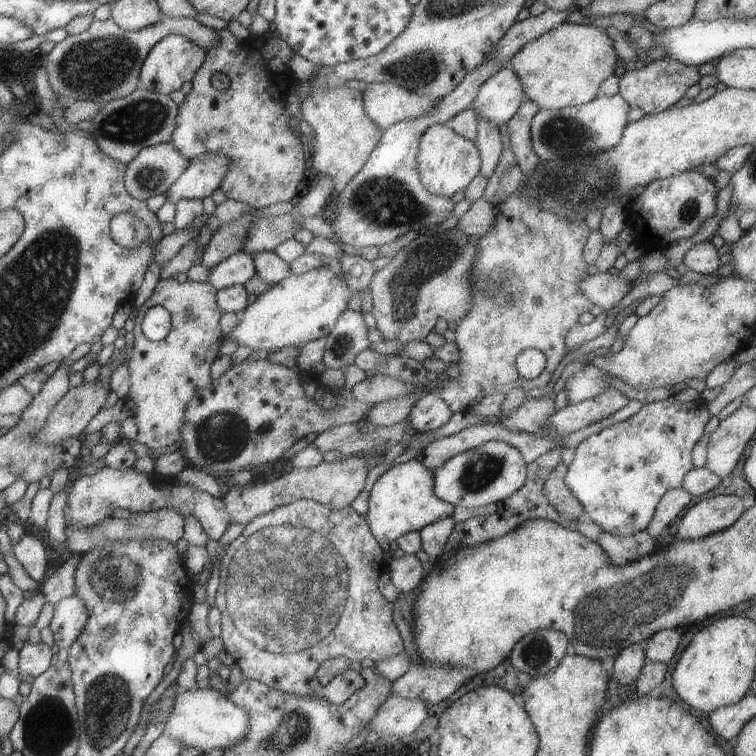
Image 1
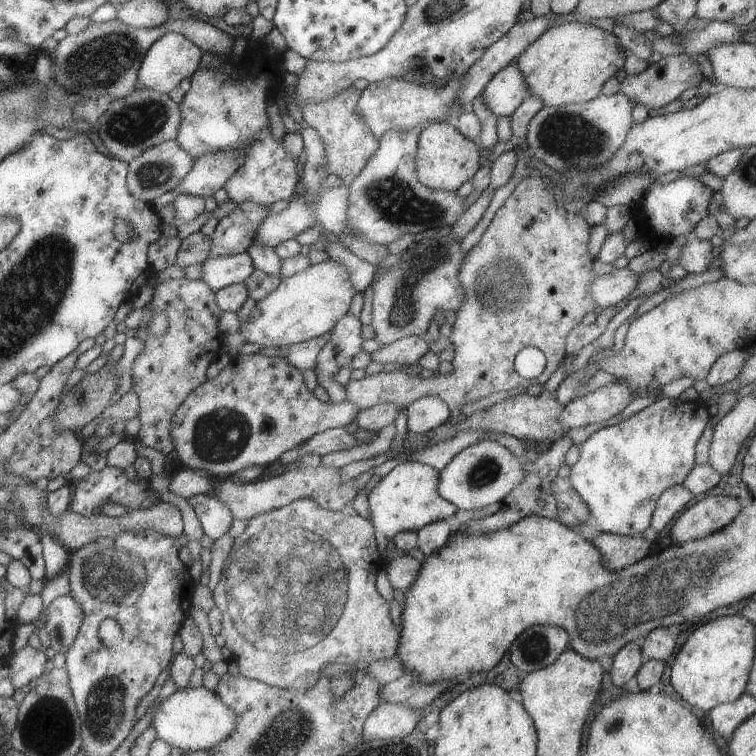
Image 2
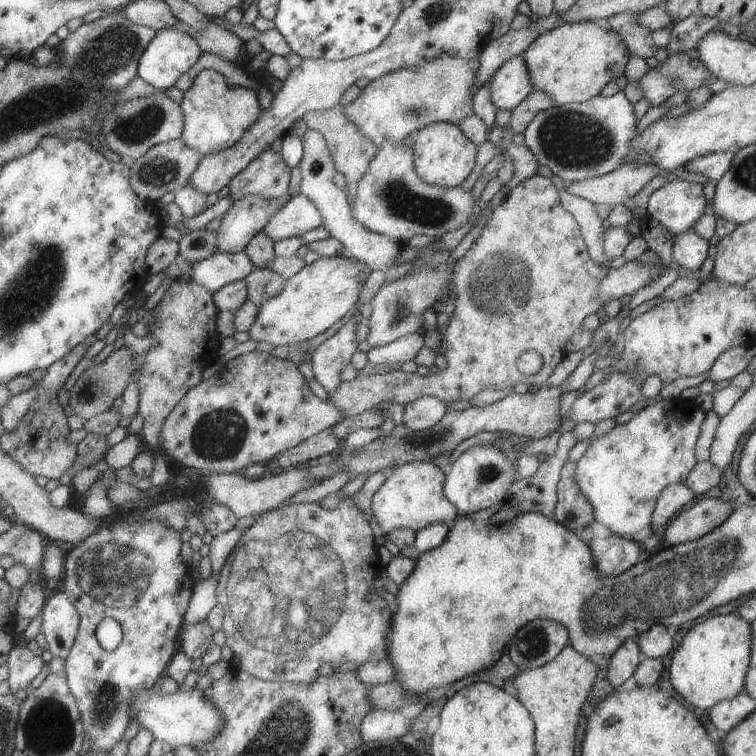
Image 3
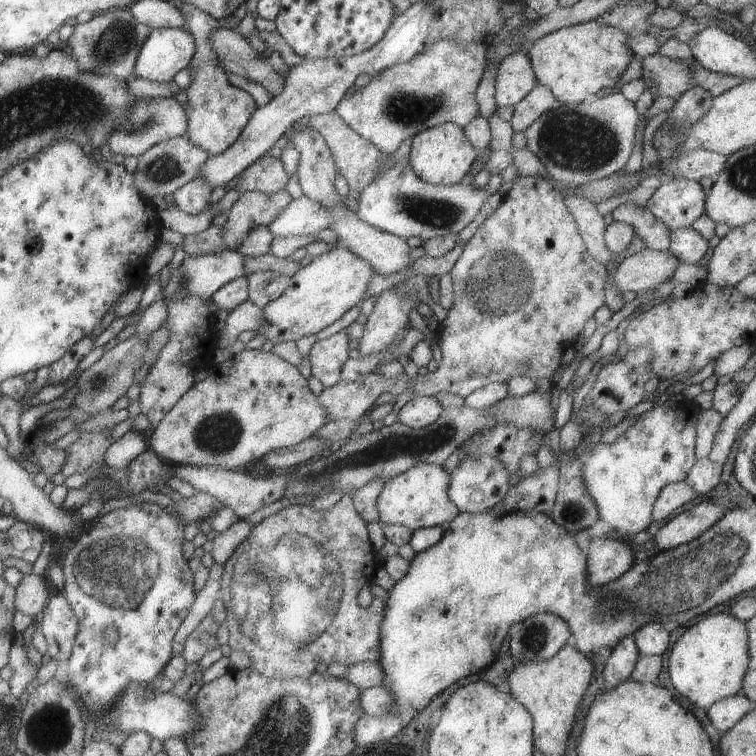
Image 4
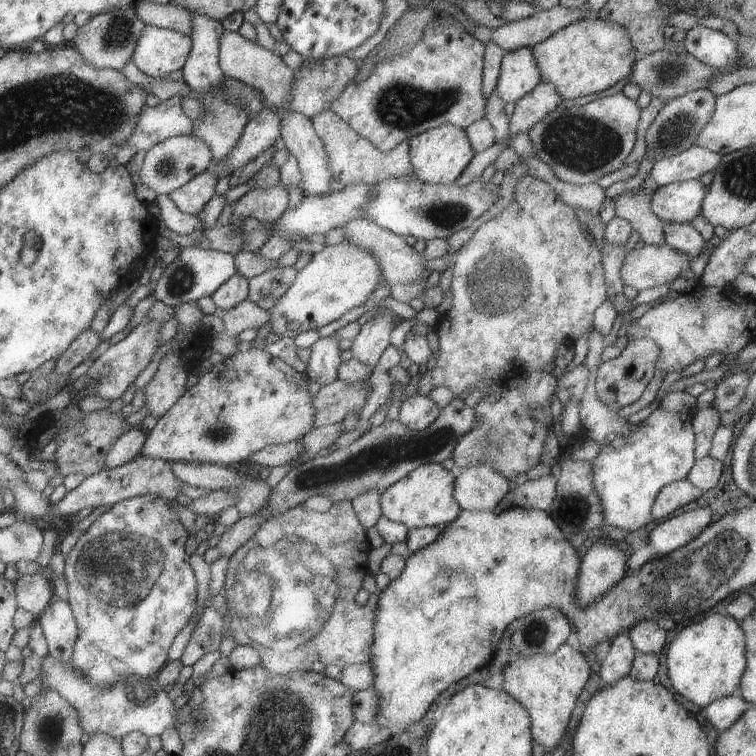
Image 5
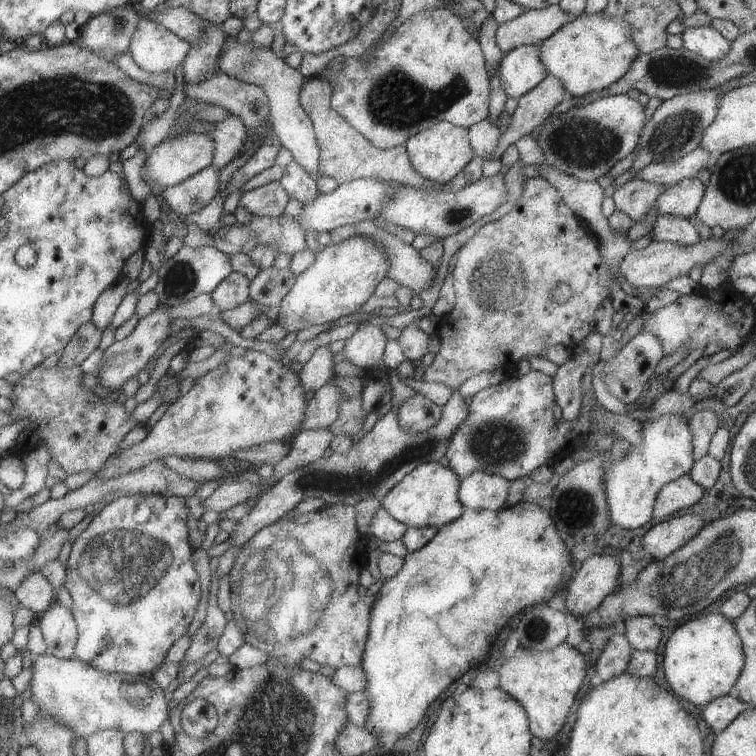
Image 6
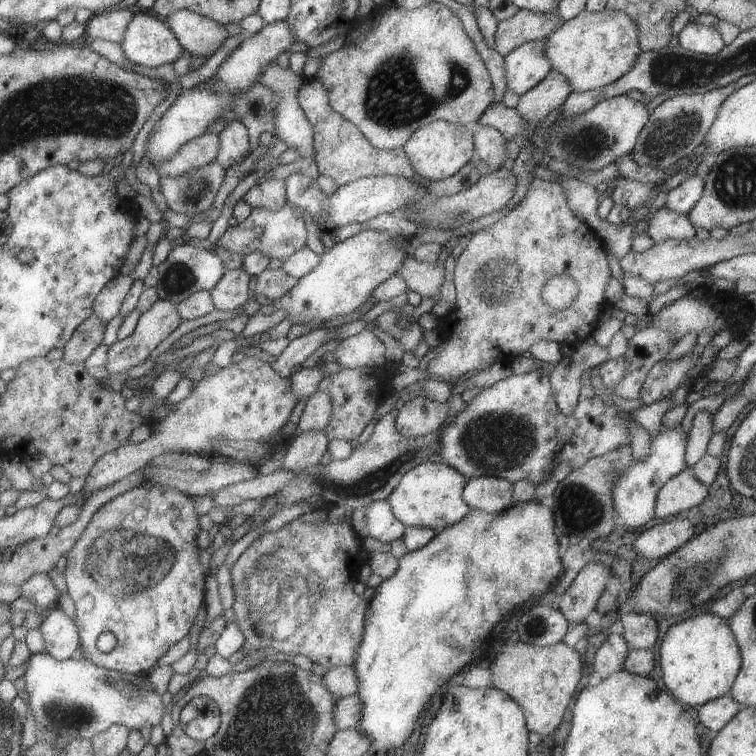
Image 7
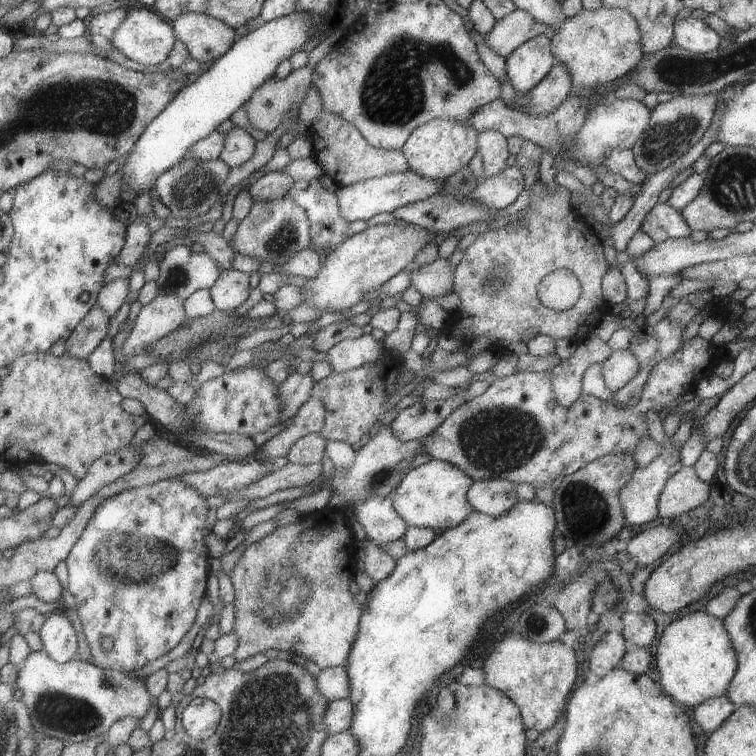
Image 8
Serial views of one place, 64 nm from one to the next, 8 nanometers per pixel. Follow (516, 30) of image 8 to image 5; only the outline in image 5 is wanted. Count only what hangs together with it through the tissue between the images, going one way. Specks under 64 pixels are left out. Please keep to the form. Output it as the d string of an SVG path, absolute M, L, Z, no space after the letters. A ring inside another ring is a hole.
M588 1L582 8L564 8L558 4L550 10L537 10L536 14L528 18L507 22L494 29L480 26L482 32L474 36L480 42L492 42L500 46L504 52L524 47L532 48L565 26L591 15L593 14L588 8Z

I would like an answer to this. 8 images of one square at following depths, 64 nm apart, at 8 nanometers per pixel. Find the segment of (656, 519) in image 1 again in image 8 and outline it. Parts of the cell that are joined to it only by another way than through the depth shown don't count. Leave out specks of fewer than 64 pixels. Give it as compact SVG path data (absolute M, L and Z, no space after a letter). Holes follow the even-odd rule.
M682 466L667 481L660 498L658 510L660 516L678 518L694 510L708 500L711 483L700 480L692 466Z

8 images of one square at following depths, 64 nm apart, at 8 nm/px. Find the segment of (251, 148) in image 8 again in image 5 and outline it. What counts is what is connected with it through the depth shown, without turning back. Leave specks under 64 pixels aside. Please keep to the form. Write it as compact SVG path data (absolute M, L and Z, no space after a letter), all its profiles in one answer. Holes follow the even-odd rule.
M192 12L192 50L188 54L188 58L182 66L181 70L184 80L192 90L194 90L193 98L201 100L204 104L204 114L200 114L194 119L194 136L200 138L202 142L206 142L213 152L213 162L220 162L222 158L226 158L234 146L238 144L240 136L244 132L248 120L248 112L222 100L222 96L218 96L218 84L222 82L220 78L224 78L225 74L219 65L219 46L220 36L224 34L224 27L221 21L212 20L208 16L196 14Z

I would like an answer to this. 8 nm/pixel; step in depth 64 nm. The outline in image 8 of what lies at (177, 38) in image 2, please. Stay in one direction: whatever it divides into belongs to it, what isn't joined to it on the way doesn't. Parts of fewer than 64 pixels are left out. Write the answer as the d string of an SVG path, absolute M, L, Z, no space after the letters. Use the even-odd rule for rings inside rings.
M137 5L127 7L128 16L118 24L114 34L108 38L110 43L124 56L145 65L154 65L166 60L176 44L177 36L171 21L167 21L152 7Z

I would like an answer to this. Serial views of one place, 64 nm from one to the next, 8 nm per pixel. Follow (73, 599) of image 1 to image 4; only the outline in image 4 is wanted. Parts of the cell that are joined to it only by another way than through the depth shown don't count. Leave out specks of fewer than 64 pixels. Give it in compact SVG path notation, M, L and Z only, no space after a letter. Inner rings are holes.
M54 594L38 618L38 625L42 628L47 640L47 659L69 661L79 629L71 604L63 594Z

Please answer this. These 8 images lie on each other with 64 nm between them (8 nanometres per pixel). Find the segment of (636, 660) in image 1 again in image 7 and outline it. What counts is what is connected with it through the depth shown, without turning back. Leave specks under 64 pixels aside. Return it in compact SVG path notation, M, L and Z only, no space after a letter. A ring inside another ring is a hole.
M612 634L597 650L593 670L598 672L604 680L608 676L624 670L624 664L629 652L629 645L623 636Z

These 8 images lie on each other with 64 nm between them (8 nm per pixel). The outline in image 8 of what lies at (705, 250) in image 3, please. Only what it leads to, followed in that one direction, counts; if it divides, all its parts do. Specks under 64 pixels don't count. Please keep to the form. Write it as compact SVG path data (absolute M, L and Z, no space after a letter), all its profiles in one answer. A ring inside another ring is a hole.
M668 202L654 204L654 208L644 216L642 229L655 243L668 239L688 238L693 230L686 224L680 211Z

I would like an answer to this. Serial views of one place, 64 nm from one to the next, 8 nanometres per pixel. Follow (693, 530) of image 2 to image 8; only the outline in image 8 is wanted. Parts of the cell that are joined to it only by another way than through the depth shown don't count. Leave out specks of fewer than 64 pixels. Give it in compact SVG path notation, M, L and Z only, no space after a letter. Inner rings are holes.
M659 525L636 534L628 542L626 550L638 567L648 566L662 558L674 544L678 544L682 540L682 534L682 528Z

